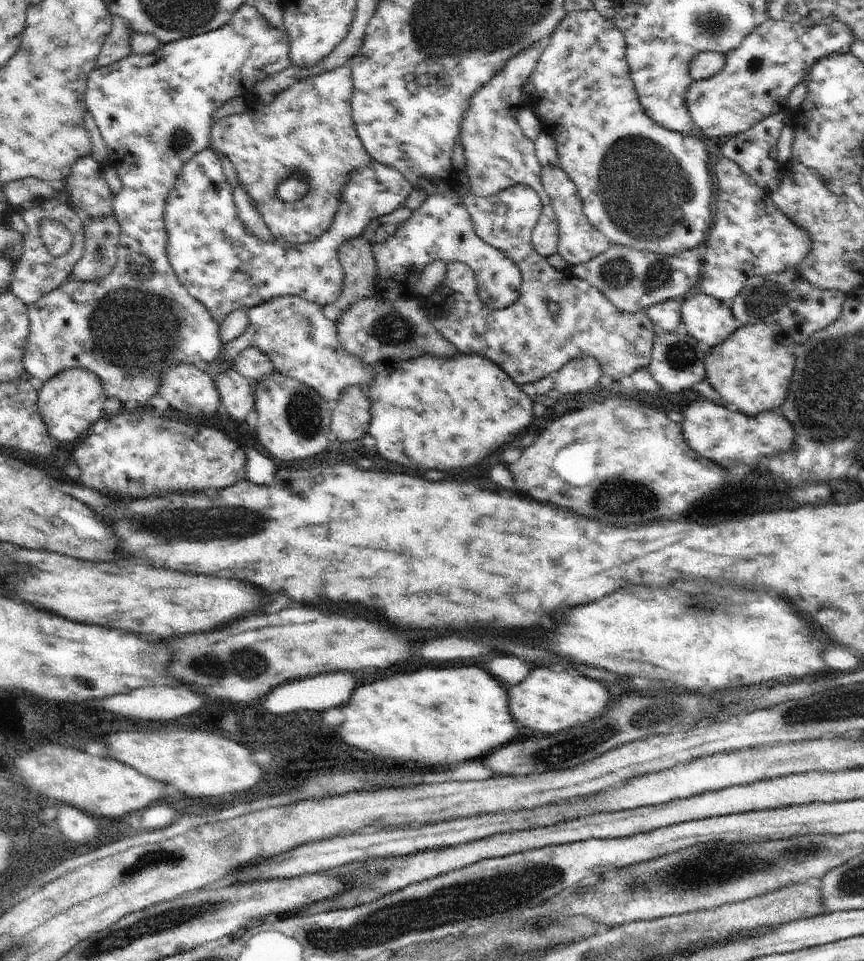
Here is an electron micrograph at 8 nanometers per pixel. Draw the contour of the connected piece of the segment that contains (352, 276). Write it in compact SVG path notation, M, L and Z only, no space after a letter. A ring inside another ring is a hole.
M362 236L340 246L339 260L344 270L344 281L340 297L323 306L326 319L337 322L349 307L376 292L377 267L371 246Z

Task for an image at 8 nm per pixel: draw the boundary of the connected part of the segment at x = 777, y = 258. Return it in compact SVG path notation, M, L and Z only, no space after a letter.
M723 157L714 170L720 194L708 238L703 245L704 264L698 292L722 302L732 302L751 277L795 270L810 255L813 242L806 229L797 226L777 208L771 192L751 180L738 164Z

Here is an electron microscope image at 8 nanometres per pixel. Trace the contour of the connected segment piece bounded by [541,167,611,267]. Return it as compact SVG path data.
M559 167L541 168L541 182L551 199L551 206L558 224L557 254L572 267L590 262L611 248L611 243L603 236L583 214L583 205L574 182Z

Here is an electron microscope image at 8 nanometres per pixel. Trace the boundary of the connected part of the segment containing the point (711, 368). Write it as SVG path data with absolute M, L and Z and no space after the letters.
M778 325L740 327L706 356L706 380L724 403L736 405L745 416L758 416L783 404L795 370L796 353L797 347Z

